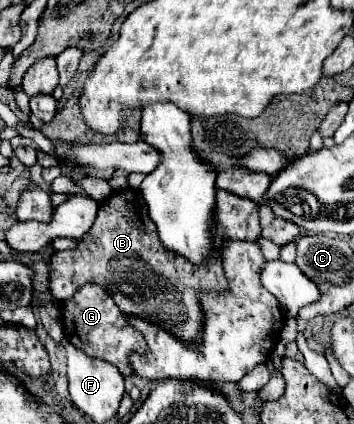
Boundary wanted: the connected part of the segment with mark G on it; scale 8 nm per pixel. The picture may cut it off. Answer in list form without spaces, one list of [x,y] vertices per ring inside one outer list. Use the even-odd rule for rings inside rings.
[[[96,284],[82,286],[70,300],[64,302],[64,336],[76,348],[84,350],[88,356],[114,364],[124,376],[132,374],[128,354],[132,350],[140,350],[140,352],[146,350],[142,334],[128,324],[124,314],[118,312],[118,306],[110,298],[110,294]]]

